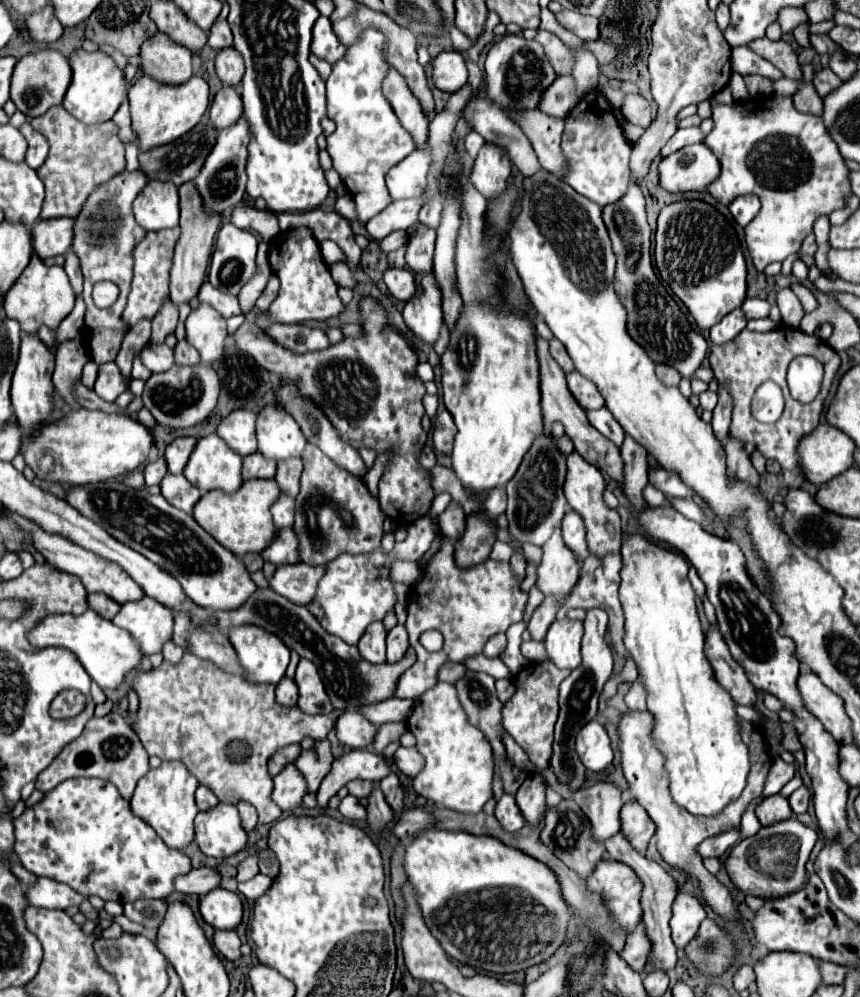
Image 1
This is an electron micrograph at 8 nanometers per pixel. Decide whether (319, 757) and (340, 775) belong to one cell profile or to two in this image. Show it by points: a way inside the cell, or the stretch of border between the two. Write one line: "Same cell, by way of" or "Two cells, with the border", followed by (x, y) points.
Two cells, with the border (316, 794), (324, 777), (331, 771), (331, 766), (335, 759)

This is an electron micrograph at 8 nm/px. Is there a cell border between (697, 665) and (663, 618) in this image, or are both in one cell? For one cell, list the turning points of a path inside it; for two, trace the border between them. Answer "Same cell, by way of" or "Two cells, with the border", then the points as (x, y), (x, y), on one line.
Same cell, by way of (689, 669)

